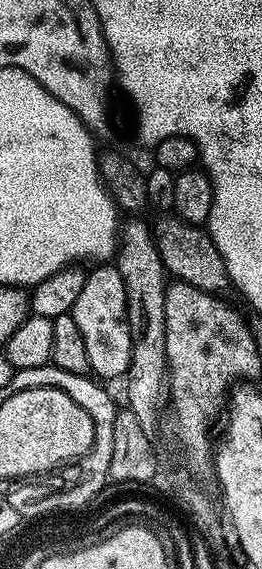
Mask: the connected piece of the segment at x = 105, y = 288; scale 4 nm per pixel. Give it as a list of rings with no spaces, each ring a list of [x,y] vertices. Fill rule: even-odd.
[[[97,264],[86,273],[83,289],[80,290],[71,313],[75,324],[79,324],[79,332],[83,332],[90,371],[101,380],[124,379],[129,373],[133,341],[127,320],[127,292],[123,276],[119,276],[116,265]]]

